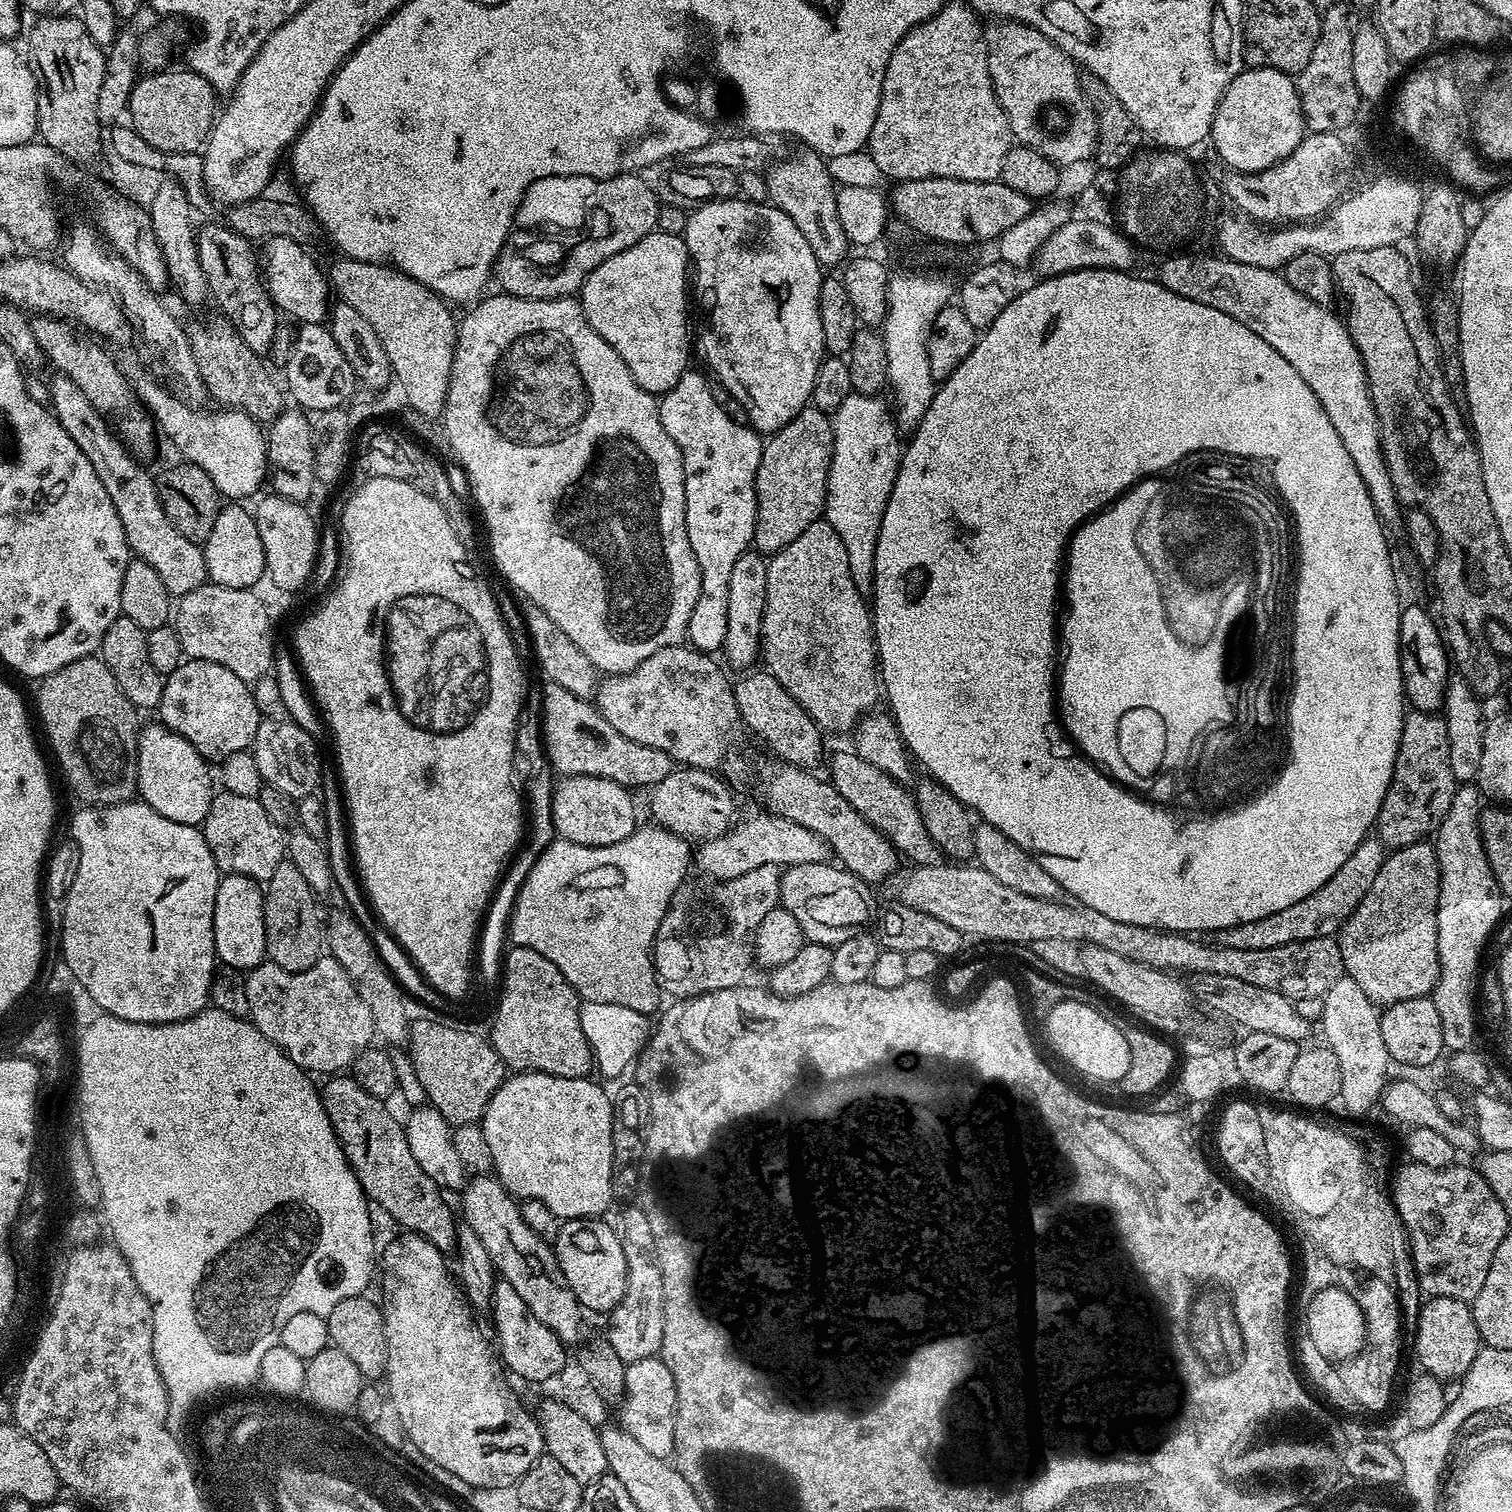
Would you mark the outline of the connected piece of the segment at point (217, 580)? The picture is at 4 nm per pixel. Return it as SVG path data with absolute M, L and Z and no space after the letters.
M240 502L225 503L210 529L210 538L202 545L207 579L218 586L251 589L266 574L262 537L258 535L255 515L243 506Z

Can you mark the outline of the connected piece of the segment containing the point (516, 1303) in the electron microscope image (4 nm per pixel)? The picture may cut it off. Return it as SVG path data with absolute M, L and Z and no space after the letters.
M500 1282L492 1289L490 1315L492 1324L496 1327L495 1343L498 1345L498 1355L513 1377L516 1375L524 1380L541 1382L558 1374L569 1362L570 1356L564 1353L567 1352L564 1343L557 1338L554 1330L550 1330L550 1326L542 1326L542 1322L538 1322L538 1318L530 1314L526 1302L518 1298L514 1286Z

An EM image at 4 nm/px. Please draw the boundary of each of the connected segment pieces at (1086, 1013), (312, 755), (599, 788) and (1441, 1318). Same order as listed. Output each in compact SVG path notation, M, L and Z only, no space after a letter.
M1081 1001L1058 1002L1046 1019L1048 1040L1056 1047L1057 1054L1082 1075L1092 1080L1105 1080L1108 1084L1115 1080L1117 1083L1123 1081L1126 1070L1130 1070L1130 1042L1126 1042L1124 1028L1103 1016L1097 1008Z
M261 719L250 751L269 789L277 788L284 796L303 798L313 795L320 784L320 752L316 749L316 743L310 733L291 719Z
M560 776L552 796L555 835L578 846L614 846L638 827L633 793L610 778L597 776Z
M1431 1297L1424 1302L1416 1320L1416 1356L1424 1367L1421 1369L1441 1382L1460 1380L1482 1347L1471 1303L1450 1297Z

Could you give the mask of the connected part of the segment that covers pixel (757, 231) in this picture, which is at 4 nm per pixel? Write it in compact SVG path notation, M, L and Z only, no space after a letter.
M713 198L688 212L688 221L684 231L684 245L688 248L688 259L694 269L694 300L700 303L704 311L704 329L700 332L700 352L704 355L706 363L712 367L711 375L720 379L722 387L728 391L727 395L740 404L747 423L761 434L771 434L786 426L797 416L801 410L809 407L814 378L818 374L820 361L824 359L824 339L822 338L822 318L818 314L818 294L822 279L822 265L818 258L814 258L814 250L810 250L810 242L802 235L802 230L790 222L790 218L782 210L778 210L771 202L755 204L752 200L722 200Z

